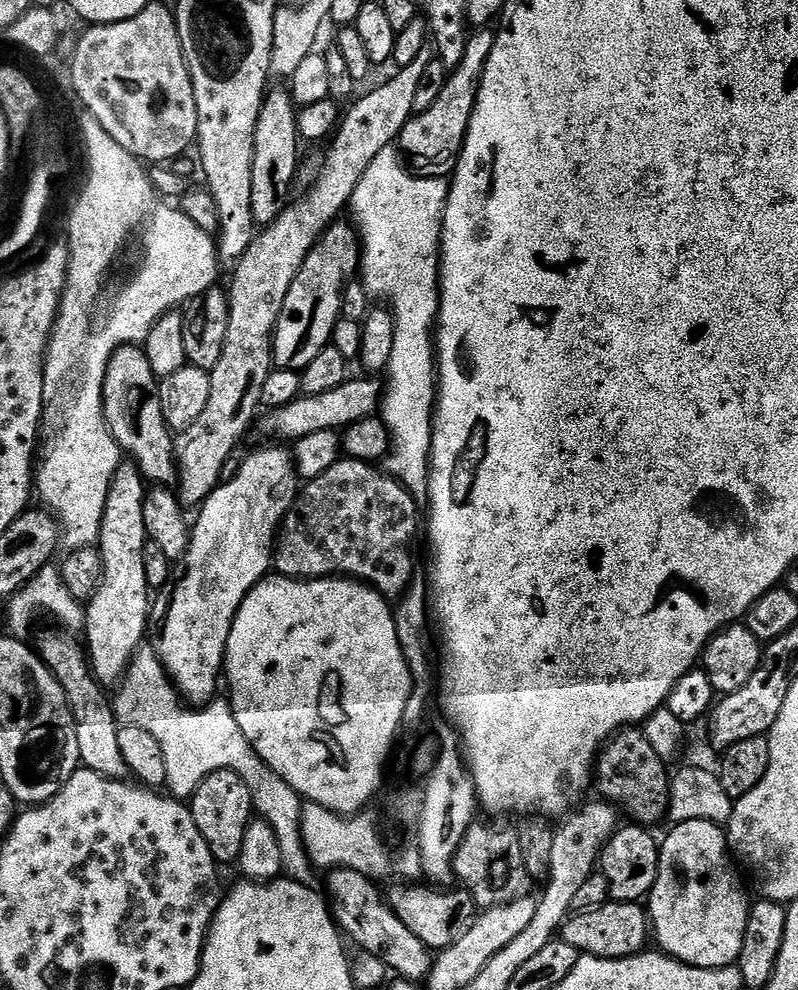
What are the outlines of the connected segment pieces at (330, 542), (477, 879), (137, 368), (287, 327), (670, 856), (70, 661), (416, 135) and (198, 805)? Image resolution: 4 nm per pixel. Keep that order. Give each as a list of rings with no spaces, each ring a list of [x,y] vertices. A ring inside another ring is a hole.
[[[323,432],[322,434],[306,434],[306,438],[295,441],[294,444],[294,463],[298,469],[298,476],[301,481],[307,482],[301,487],[296,503],[293,504],[291,510],[282,521],[282,527],[278,532],[278,539],[274,544],[274,568],[281,576],[290,576],[294,580],[321,580],[323,576],[342,576],[359,580],[363,583],[372,585],[381,596],[385,598],[399,598],[404,595],[414,577],[414,569],[412,570],[412,543],[416,540],[416,531],[421,531],[422,516],[420,520],[420,512],[416,509],[418,504],[417,497],[413,496],[403,484],[400,484],[395,478],[388,475],[387,471],[378,469],[366,460],[354,460],[351,458],[341,458],[342,456],[342,440],[336,432]]]
[[[474,822],[468,827],[462,846],[458,846],[455,879],[464,883],[461,884],[463,891],[472,897],[477,909],[513,904],[518,898],[529,895],[534,887],[532,875],[526,870],[526,862],[522,858],[519,835],[513,829],[511,832],[508,828],[491,828],[480,823]]]
[[[125,346],[114,352],[104,371],[102,390],[106,426],[120,445],[120,451],[130,458],[140,470],[145,481],[156,486],[172,486],[177,483],[176,449],[174,436],[162,414],[158,378],[150,370],[150,358],[143,347]]]
[[[343,222],[330,225],[310,250],[306,262],[302,262],[302,270],[298,270],[290,286],[290,294],[286,294],[286,302],[282,302],[282,314],[278,314],[278,322],[272,335],[272,362],[276,368],[303,370],[310,362],[314,362],[315,356],[322,354],[322,350],[331,345],[334,326],[342,319],[346,281],[357,275],[361,251],[360,237],[355,227]]]
[[[691,820],[671,830],[660,844],[658,878],[646,897],[655,947],[692,967],[718,969],[735,965],[746,934],[750,899],[743,892],[741,873],[730,855],[725,829],[714,822]]]
[[[63,626],[51,627],[44,628],[37,634],[34,647],[37,656],[52,671],[66,694],[66,702],[74,718],[74,731],[78,733],[78,754],[81,765],[111,780],[127,781],[132,776],[132,771],[130,766],[126,766],[118,747],[118,734],[122,725],[116,719],[113,701],[109,693],[108,696],[104,693],[107,691],[100,681],[93,676],[92,666],[87,660],[81,641],[79,639],[76,641],[72,637],[75,635]]]
[[[485,26],[473,31],[466,42],[466,54],[462,54],[462,62],[458,62],[458,66],[449,71],[448,80],[442,86],[442,94],[438,94],[434,106],[430,106],[430,110],[425,112],[413,114],[401,130],[398,148],[413,173],[441,178],[449,175],[449,165],[460,156],[464,145],[482,74],[486,70],[486,62],[495,41],[496,32],[491,27]],[[444,164],[448,164],[448,168]]]
[[[228,766],[210,774],[190,797],[190,807],[194,823],[198,830],[202,830],[202,838],[206,838],[216,861],[221,865],[235,865],[242,854],[242,840],[246,838],[248,823],[254,818],[251,794],[242,779],[232,773]]]

